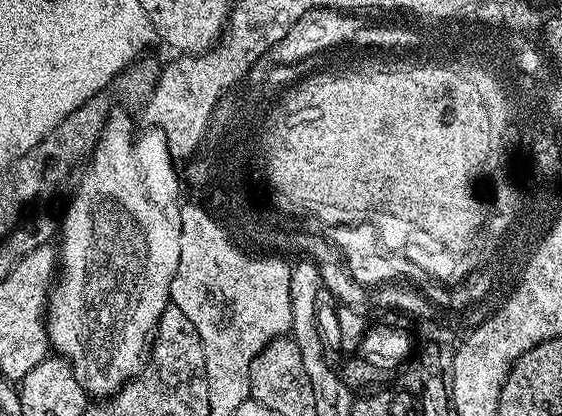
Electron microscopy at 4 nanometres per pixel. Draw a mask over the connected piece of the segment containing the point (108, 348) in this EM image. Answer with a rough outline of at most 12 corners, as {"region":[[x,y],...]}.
{"region":[[119,111],[57,231],[47,342],[88,396],[139,374],[181,175]]}

